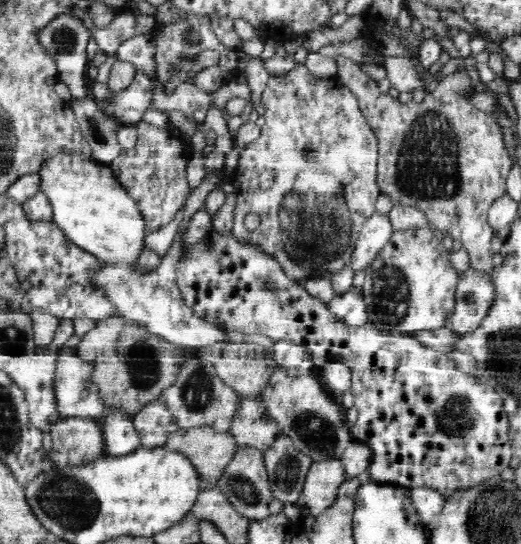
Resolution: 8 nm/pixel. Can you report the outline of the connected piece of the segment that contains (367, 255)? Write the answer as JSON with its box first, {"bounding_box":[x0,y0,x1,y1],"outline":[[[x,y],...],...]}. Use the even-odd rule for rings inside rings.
{"bounding_box":[350,212,393,273],"outline":[[[375,212],[370,219],[367,219],[358,237],[357,247],[351,255],[350,268],[354,273],[366,271],[368,266],[374,263],[381,251],[389,245],[393,233],[392,224],[388,221],[387,215]]]}

